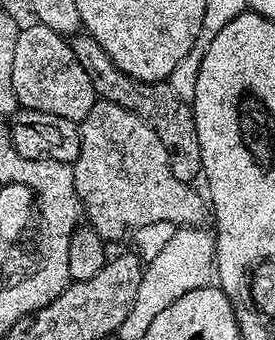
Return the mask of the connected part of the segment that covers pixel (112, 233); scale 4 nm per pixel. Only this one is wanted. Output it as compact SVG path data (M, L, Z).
M95 99L92 110L80 122L82 141L80 154L72 165L74 170L74 189L78 201L82 203L84 220L89 231L97 234L103 242L122 240L144 226L153 224L172 224L187 228L200 228L208 220L208 200L201 191L190 188L187 181L177 176L170 159L167 144L160 142L156 130L148 126L136 114L116 106L114 102Z

